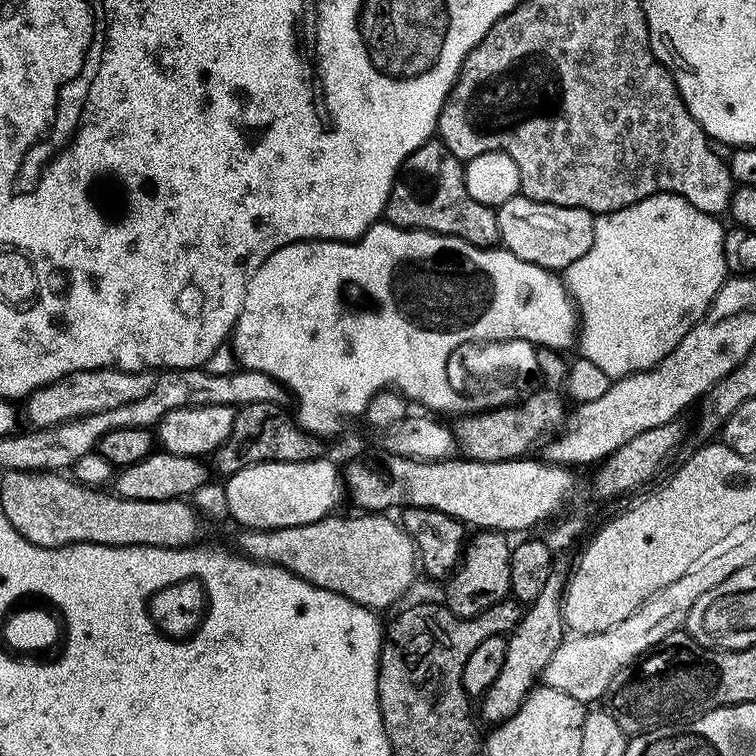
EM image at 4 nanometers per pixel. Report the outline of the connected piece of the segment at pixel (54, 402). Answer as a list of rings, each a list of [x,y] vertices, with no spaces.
[[[117,368],[78,370],[27,397],[28,416],[36,428],[53,428],[77,416],[89,416],[102,410],[114,410],[114,406],[126,406],[126,402],[138,402],[138,398],[150,394],[155,384],[156,376],[151,371],[123,372]]]

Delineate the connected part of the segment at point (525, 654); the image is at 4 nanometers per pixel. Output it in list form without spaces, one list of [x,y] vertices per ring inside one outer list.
[[[560,562],[553,563],[550,578],[546,578],[542,594],[538,594],[538,598],[534,598],[534,602],[523,609],[516,627],[507,633],[508,645],[502,670],[498,673],[498,678],[494,678],[494,686],[490,686],[490,690],[486,690],[479,701],[479,704],[481,703],[480,712],[478,708],[479,719],[481,721],[484,719],[488,726],[501,724],[503,720],[509,720],[516,713],[528,693],[537,687],[538,681],[544,675],[546,662],[554,658],[554,650],[558,650],[560,643],[565,640],[564,589],[568,578],[566,568],[564,572]]]

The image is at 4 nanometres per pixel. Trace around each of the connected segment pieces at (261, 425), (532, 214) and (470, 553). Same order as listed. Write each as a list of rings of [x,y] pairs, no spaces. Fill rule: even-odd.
[[[254,402],[241,404],[236,408],[234,426],[230,426],[230,434],[222,446],[211,453],[210,464],[213,469],[221,472],[221,477],[227,478],[238,474],[251,464],[266,462],[306,462],[318,460],[325,455],[321,437],[312,436],[296,423],[291,415],[284,413],[279,404],[270,402]]]
[[[517,194],[496,208],[496,217],[503,247],[522,258],[522,262],[534,262],[534,266],[548,268],[557,274],[578,262],[594,242],[593,213],[581,208],[543,204]]]
[[[480,530],[476,537],[467,541],[463,557],[451,576],[447,577],[443,585],[444,597],[442,603],[453,614],[463,620],[474,618],[490,606],[502,603],[509,599],[512,587],[510,586],[510,554],[512,544],[509,537],[503,532],[489,532]],[[448,584],[448,585],[447,585]]]

